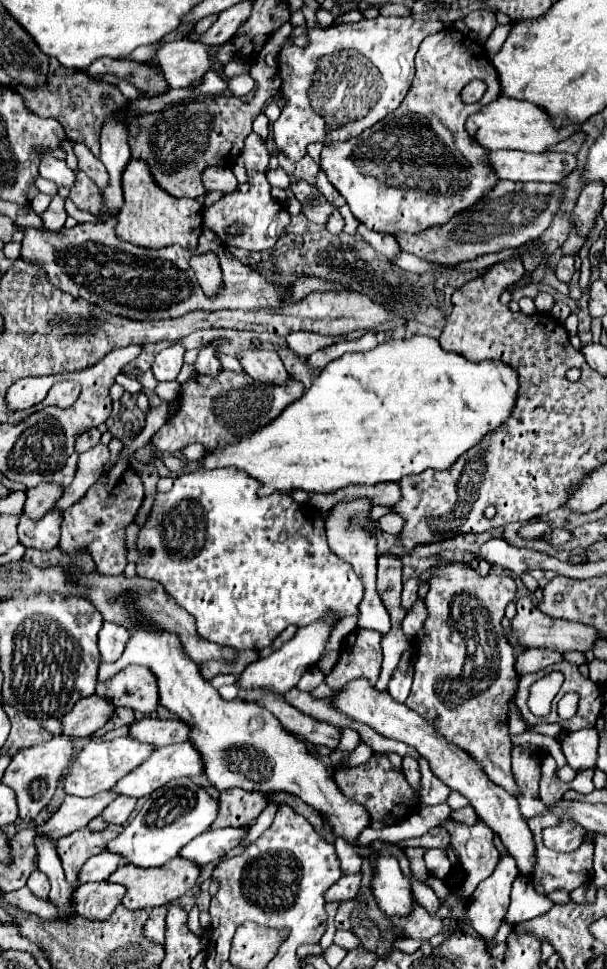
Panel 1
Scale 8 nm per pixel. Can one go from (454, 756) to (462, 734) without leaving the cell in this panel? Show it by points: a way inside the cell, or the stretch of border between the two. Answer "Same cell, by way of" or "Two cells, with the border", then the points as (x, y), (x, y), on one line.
Two cells, with the border (426, 720), (429, 724), (436, 727), (437, 732), (444, 735), (450, 743), (469, 751), (469, 754), (472, 754), (473, 758), (480, 762), (488, 777)

